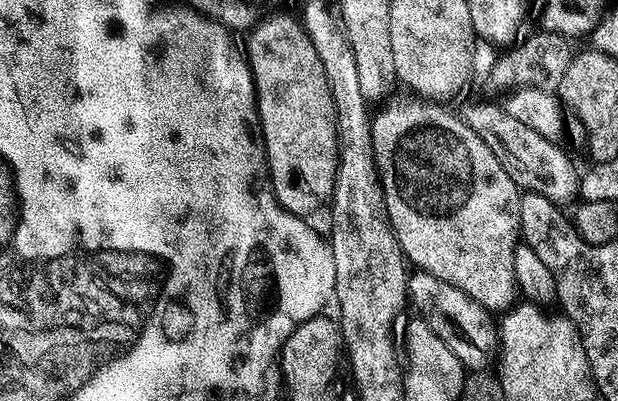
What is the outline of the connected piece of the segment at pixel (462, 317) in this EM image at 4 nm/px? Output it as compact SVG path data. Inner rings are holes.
M416 270L408 278L408 300L411 307L413 304L420 311L417 313L432 327L434 334L438 334L438 338L442 338L442 342L454 350L465 369L484 370L488 363L493 363L498 352L497 321L489 309L458 290L458 286L442 278L434 278L434 274L429 272Z

